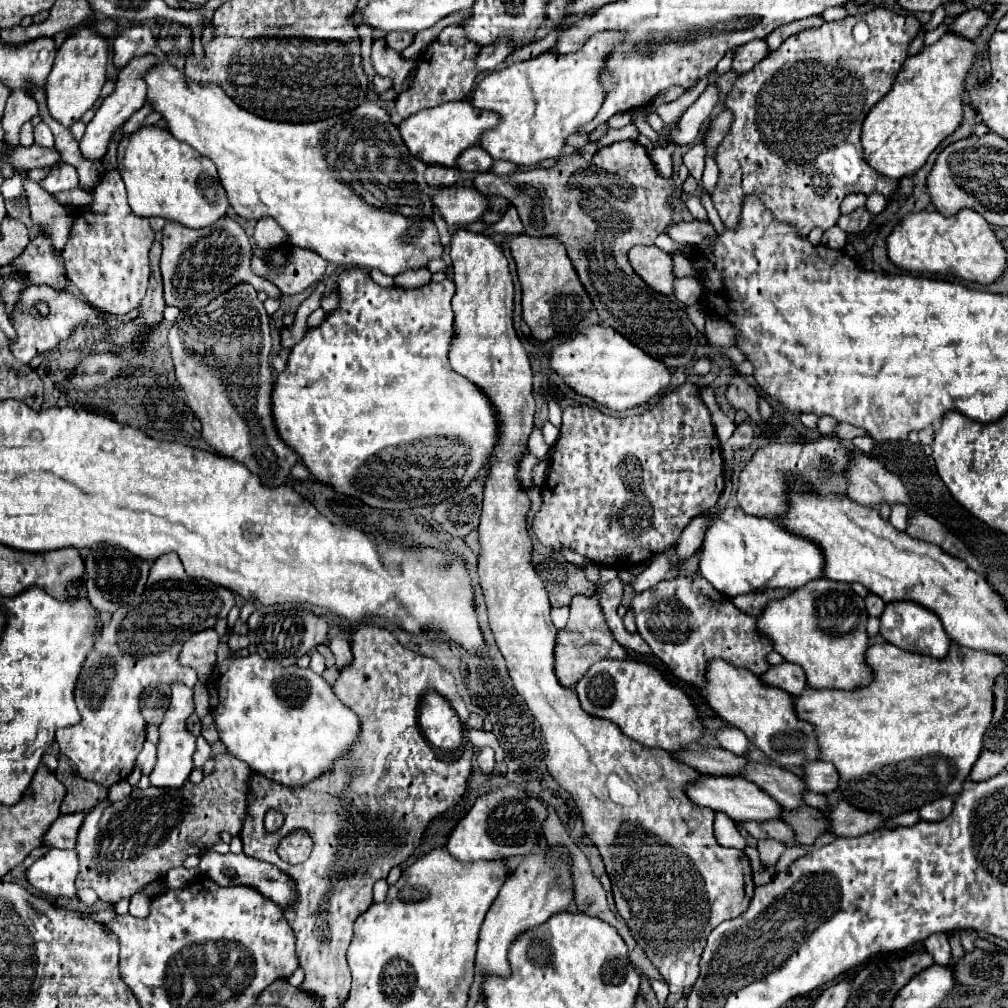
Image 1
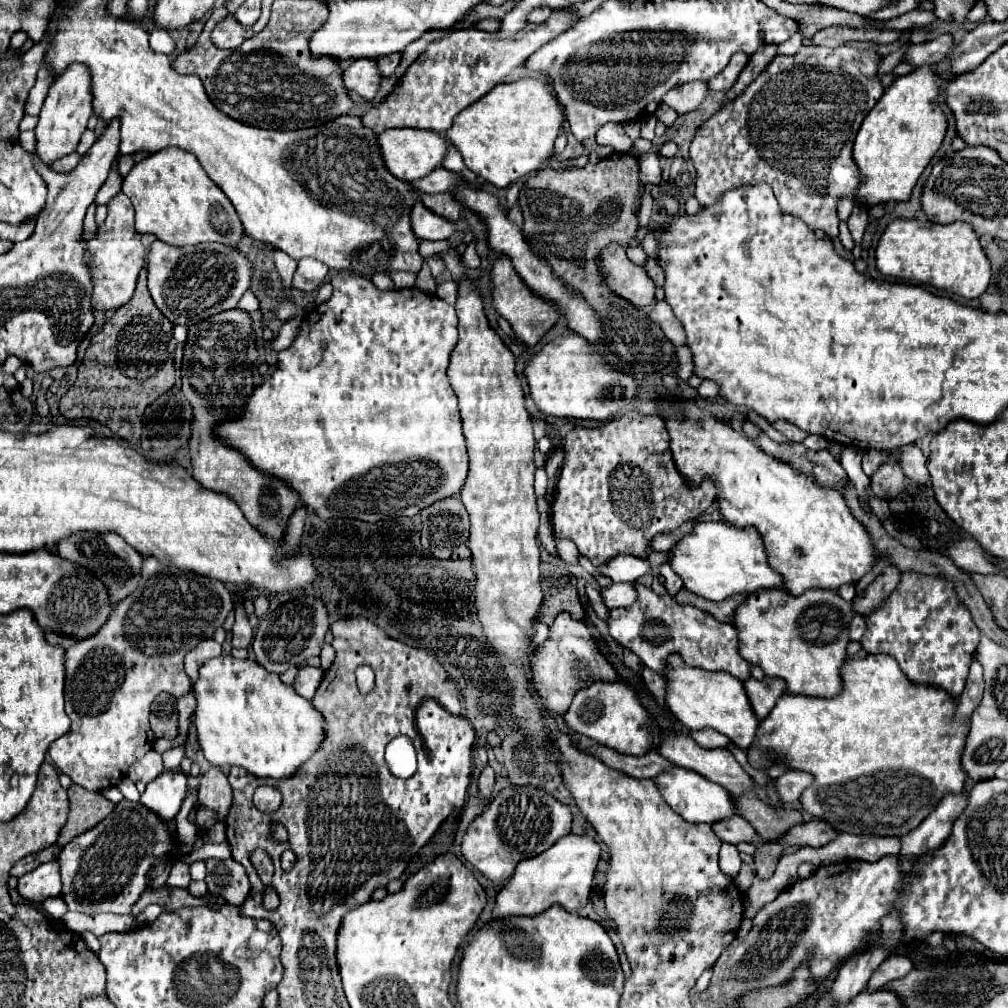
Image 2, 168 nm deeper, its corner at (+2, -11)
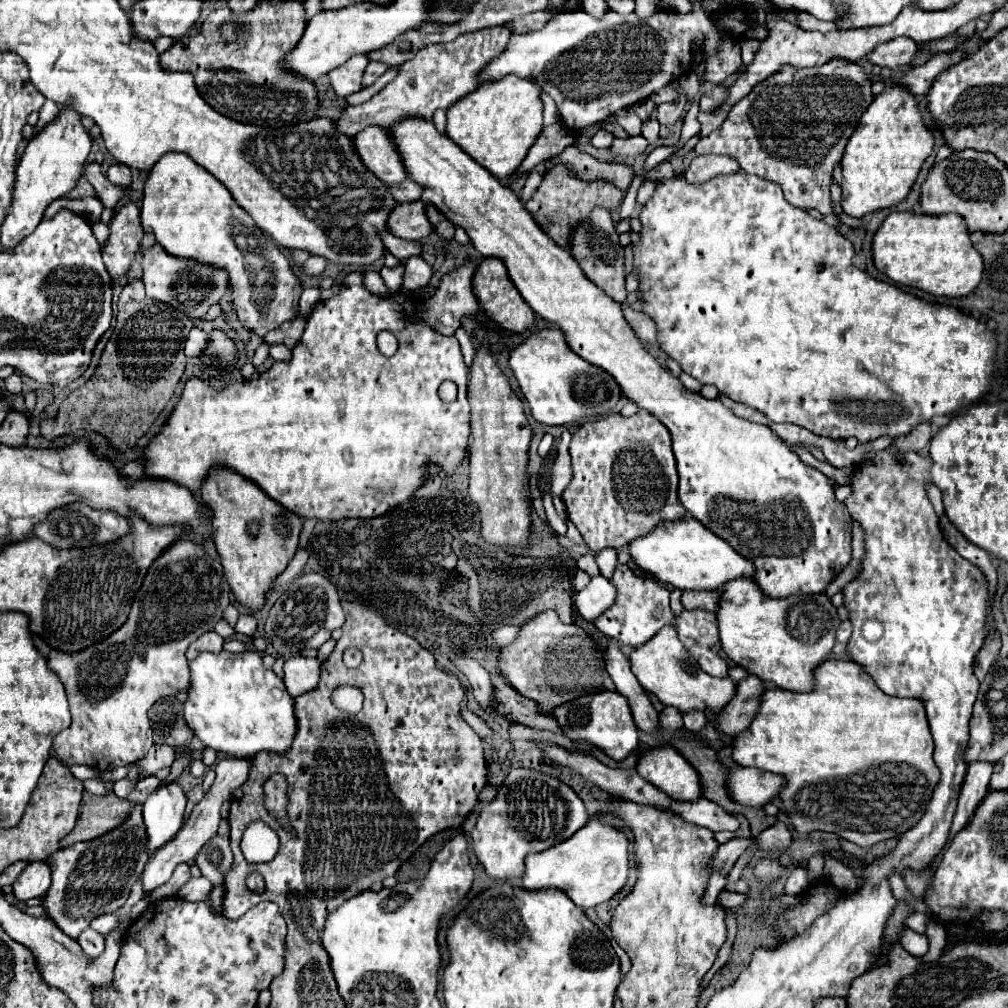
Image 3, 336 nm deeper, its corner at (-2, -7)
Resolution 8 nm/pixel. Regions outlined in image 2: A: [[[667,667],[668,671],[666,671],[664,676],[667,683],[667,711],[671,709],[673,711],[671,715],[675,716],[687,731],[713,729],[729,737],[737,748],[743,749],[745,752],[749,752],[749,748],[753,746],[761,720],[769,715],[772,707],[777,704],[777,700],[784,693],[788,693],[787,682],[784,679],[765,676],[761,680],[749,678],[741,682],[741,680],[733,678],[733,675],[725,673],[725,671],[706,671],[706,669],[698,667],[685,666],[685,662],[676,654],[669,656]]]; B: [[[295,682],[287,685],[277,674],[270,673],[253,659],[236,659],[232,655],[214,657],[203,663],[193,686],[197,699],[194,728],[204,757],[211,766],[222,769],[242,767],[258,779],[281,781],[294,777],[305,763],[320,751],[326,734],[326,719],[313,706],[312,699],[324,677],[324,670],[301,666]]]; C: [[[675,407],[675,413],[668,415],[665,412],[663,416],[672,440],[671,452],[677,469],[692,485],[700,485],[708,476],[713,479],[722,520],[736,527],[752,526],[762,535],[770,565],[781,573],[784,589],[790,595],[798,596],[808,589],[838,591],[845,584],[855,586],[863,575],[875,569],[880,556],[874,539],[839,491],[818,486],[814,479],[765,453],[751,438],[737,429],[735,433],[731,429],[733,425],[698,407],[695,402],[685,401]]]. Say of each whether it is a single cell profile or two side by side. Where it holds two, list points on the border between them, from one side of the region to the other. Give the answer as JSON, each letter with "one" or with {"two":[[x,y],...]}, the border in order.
{"A":{"two":[[743,682],[744,691],[748,696],[750,706],[760,720]]},"B":{"two":[[292,685],[299,694],[311,700]]},"C":"one"}

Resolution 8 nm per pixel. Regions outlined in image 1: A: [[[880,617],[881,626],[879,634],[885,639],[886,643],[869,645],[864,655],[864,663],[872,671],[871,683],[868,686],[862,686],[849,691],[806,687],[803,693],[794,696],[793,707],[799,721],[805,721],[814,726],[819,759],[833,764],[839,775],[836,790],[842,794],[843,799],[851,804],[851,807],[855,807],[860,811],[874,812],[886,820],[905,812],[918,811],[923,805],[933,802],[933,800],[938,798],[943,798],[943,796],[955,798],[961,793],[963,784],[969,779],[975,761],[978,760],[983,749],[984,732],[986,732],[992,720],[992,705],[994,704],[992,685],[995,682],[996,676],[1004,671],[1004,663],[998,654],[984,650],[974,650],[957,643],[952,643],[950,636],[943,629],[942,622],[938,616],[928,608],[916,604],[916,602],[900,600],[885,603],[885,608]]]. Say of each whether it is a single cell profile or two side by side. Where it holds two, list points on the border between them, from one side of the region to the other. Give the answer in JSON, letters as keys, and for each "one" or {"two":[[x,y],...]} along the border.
{"A":{"two":[[886,643],[893,643],[903,650],[938,659],[947,654],[952,643]]}}

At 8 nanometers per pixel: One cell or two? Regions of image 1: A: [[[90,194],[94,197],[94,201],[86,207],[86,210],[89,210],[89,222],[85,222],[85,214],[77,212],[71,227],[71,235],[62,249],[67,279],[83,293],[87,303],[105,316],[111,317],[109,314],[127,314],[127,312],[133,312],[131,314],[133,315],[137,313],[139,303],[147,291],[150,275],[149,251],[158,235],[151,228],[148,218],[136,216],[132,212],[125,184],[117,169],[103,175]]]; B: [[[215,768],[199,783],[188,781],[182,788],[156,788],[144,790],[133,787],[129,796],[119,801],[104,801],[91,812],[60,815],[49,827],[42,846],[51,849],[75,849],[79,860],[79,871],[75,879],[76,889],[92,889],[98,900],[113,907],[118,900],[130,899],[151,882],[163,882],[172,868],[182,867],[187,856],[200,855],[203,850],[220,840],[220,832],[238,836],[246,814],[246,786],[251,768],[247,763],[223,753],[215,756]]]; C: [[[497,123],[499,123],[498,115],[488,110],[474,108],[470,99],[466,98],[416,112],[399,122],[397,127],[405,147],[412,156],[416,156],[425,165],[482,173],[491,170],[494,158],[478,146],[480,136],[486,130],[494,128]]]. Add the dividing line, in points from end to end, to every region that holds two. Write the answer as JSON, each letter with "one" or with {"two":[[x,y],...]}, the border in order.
{"A":"one","B":{"two":[[86,813],[78,828],[74,848]]},"C":{"two":[[477,145],[471,145],[464,149],[455,158],[452,166]]}}

